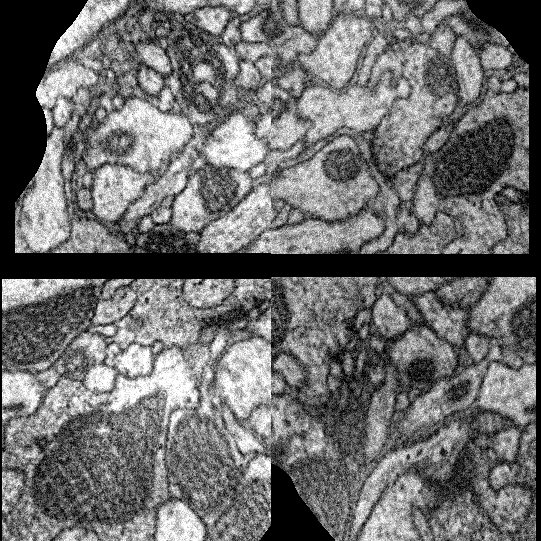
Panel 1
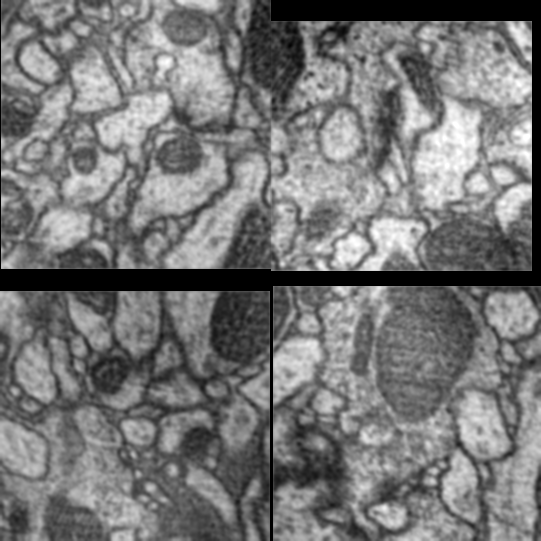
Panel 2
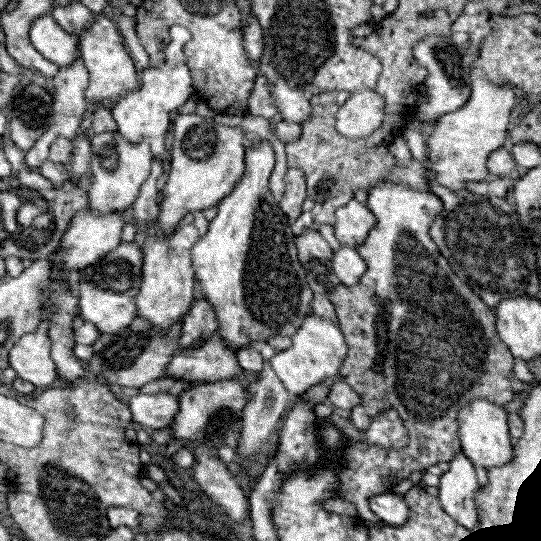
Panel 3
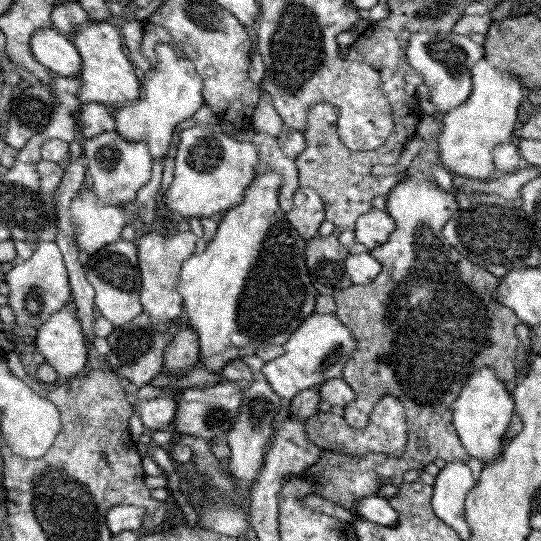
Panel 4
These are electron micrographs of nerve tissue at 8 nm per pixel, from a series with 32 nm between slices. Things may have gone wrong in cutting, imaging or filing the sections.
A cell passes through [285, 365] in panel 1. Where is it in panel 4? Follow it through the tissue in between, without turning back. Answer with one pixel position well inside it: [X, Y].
[121, 518]

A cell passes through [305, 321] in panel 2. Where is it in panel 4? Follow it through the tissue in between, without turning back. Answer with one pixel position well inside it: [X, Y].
[326, 305]

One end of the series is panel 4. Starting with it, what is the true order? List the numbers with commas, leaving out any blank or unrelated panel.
4, 1, 3, 2

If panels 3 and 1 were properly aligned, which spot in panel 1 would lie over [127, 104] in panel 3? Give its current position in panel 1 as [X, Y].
[321, 93]

